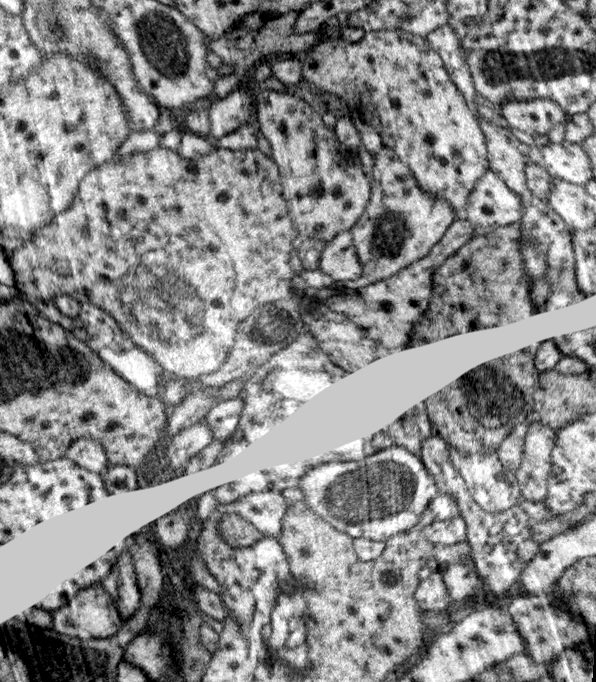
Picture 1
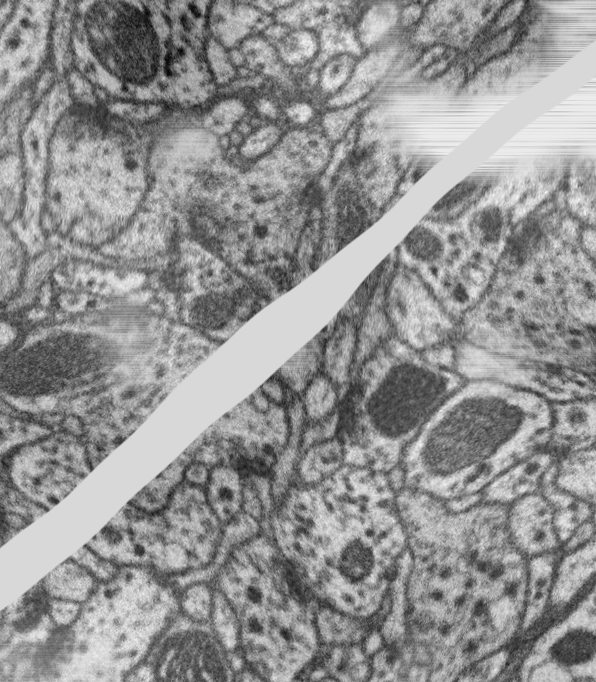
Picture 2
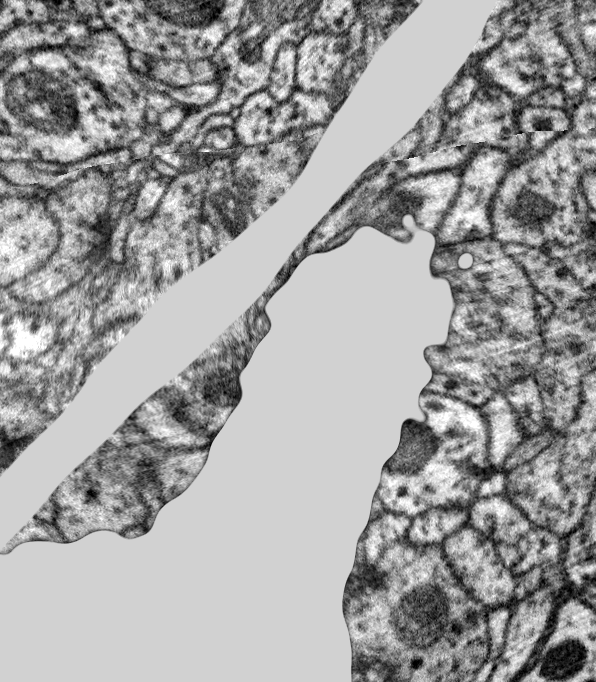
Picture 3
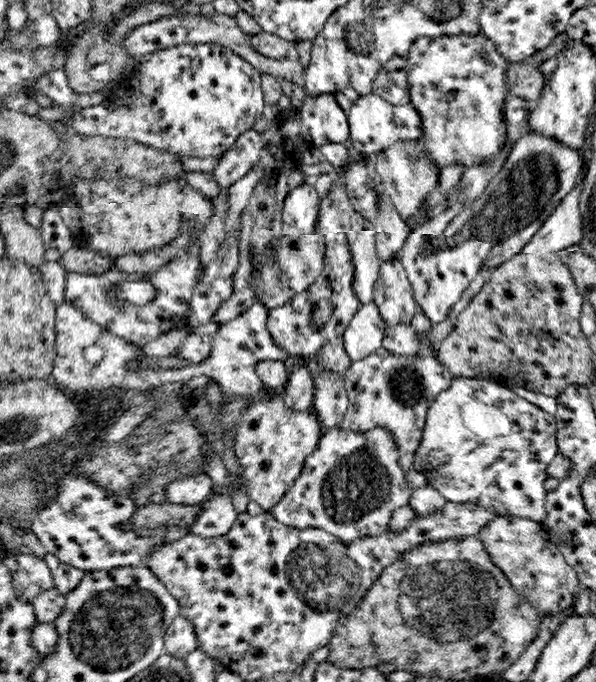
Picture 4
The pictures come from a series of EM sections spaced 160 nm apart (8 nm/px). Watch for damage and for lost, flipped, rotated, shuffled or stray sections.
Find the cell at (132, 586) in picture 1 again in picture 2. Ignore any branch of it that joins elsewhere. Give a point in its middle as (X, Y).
(227, 629)

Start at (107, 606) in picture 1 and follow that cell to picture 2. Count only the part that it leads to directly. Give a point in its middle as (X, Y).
(196, 602)

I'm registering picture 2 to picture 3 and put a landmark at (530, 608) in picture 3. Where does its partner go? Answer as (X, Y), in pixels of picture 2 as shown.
(565, 577)

